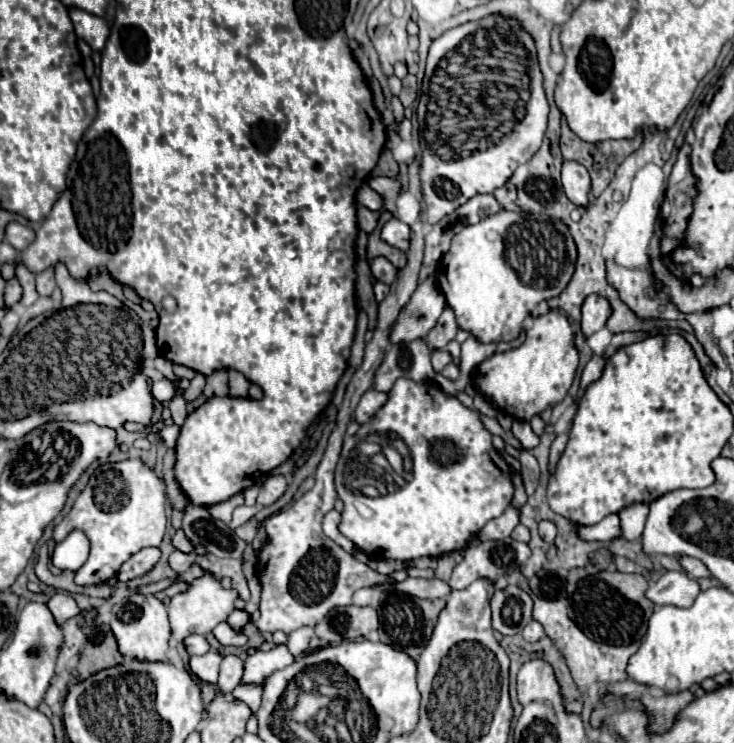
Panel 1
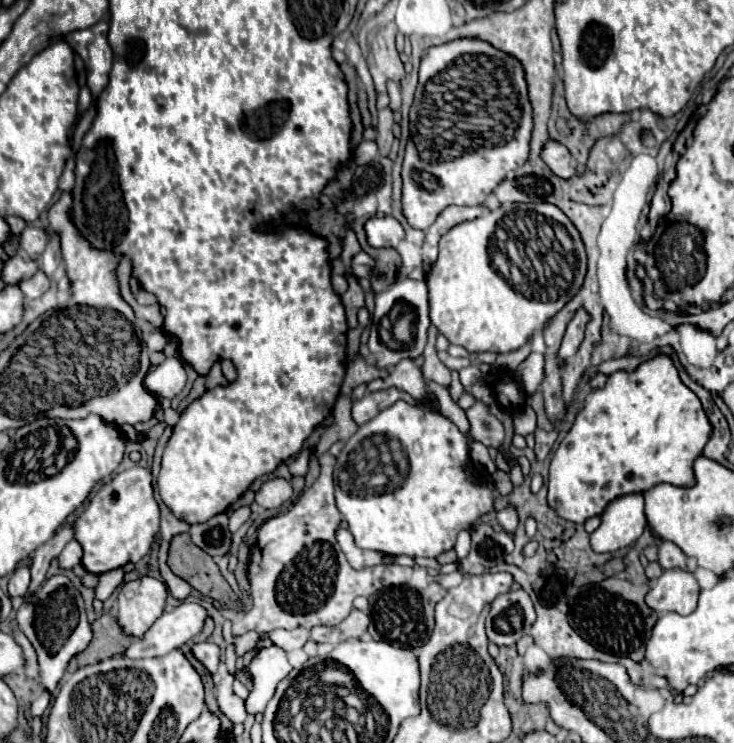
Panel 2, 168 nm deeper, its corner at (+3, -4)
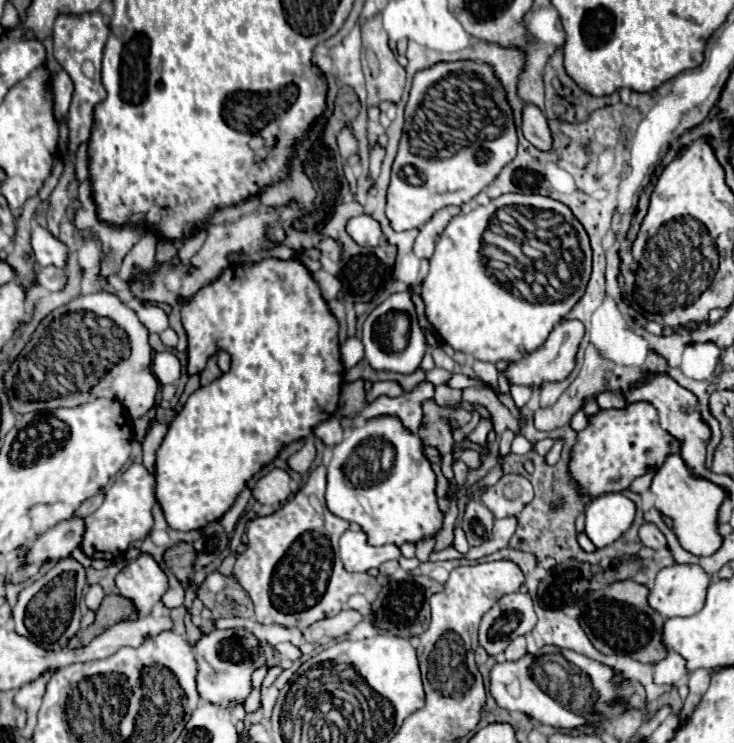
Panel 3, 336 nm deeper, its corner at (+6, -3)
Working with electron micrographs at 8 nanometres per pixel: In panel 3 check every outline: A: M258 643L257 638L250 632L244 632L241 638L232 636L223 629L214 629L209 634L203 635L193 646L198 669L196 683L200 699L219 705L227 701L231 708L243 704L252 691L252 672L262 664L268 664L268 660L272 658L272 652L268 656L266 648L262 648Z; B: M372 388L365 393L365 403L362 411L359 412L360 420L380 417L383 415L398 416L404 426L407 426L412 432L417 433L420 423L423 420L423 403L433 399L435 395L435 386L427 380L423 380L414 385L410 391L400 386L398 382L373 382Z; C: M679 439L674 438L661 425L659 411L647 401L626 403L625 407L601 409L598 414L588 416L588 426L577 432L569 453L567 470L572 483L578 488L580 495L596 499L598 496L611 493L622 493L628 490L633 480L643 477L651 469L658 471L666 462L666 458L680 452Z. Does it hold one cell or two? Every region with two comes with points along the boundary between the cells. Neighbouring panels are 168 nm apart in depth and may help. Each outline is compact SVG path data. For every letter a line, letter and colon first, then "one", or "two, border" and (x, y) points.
A: one
B: two, border (405, 391), (395, 396), (382, 394), (372, 401), (365, 401)
C: one

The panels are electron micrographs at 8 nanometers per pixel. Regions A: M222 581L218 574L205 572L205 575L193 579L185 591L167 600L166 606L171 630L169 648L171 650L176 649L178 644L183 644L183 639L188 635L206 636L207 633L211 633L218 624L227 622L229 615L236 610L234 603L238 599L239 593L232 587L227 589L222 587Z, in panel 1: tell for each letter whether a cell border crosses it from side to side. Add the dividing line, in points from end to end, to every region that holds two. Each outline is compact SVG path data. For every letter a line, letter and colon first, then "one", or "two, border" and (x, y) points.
A: one

